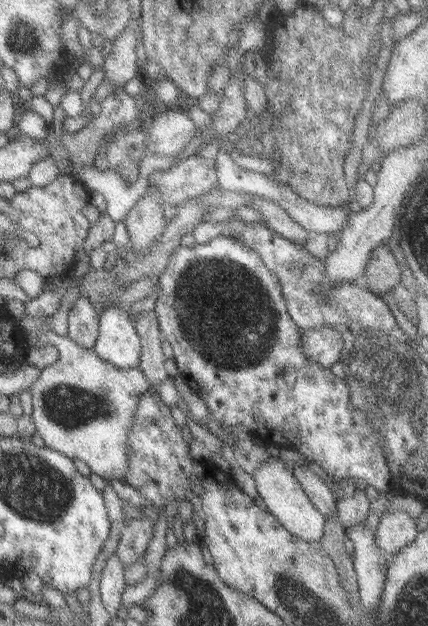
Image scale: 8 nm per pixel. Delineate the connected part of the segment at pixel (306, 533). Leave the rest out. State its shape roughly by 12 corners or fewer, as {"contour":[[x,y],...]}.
{"contour":[[268,458],[253,473],[258,496],[284,529],[308,543],[326,518],[293,471]]}

